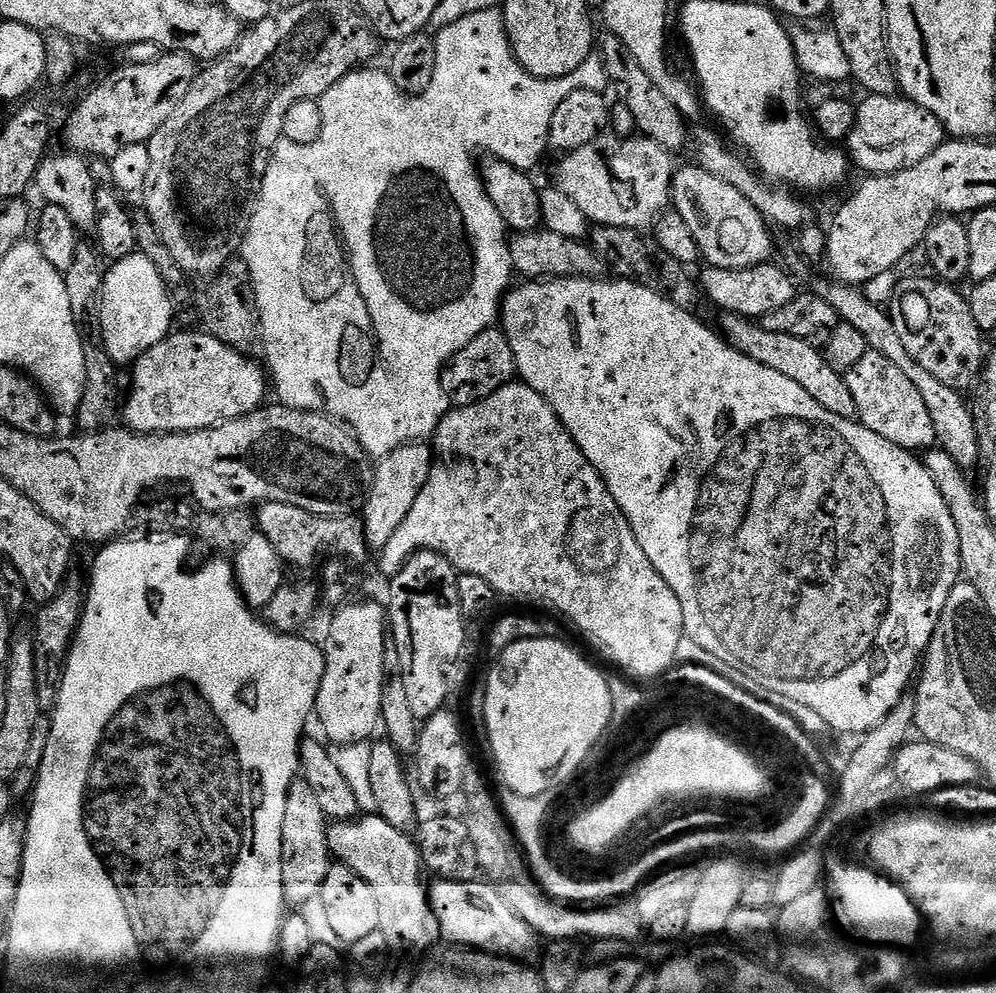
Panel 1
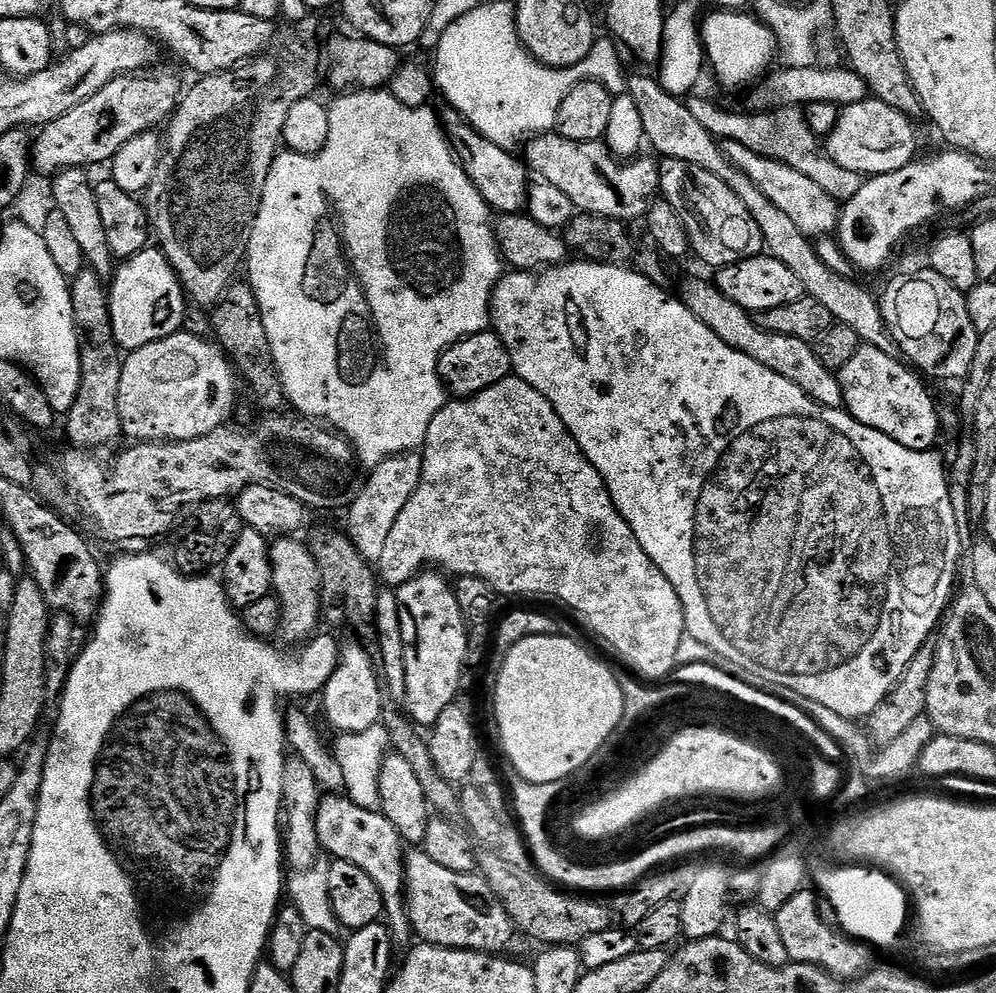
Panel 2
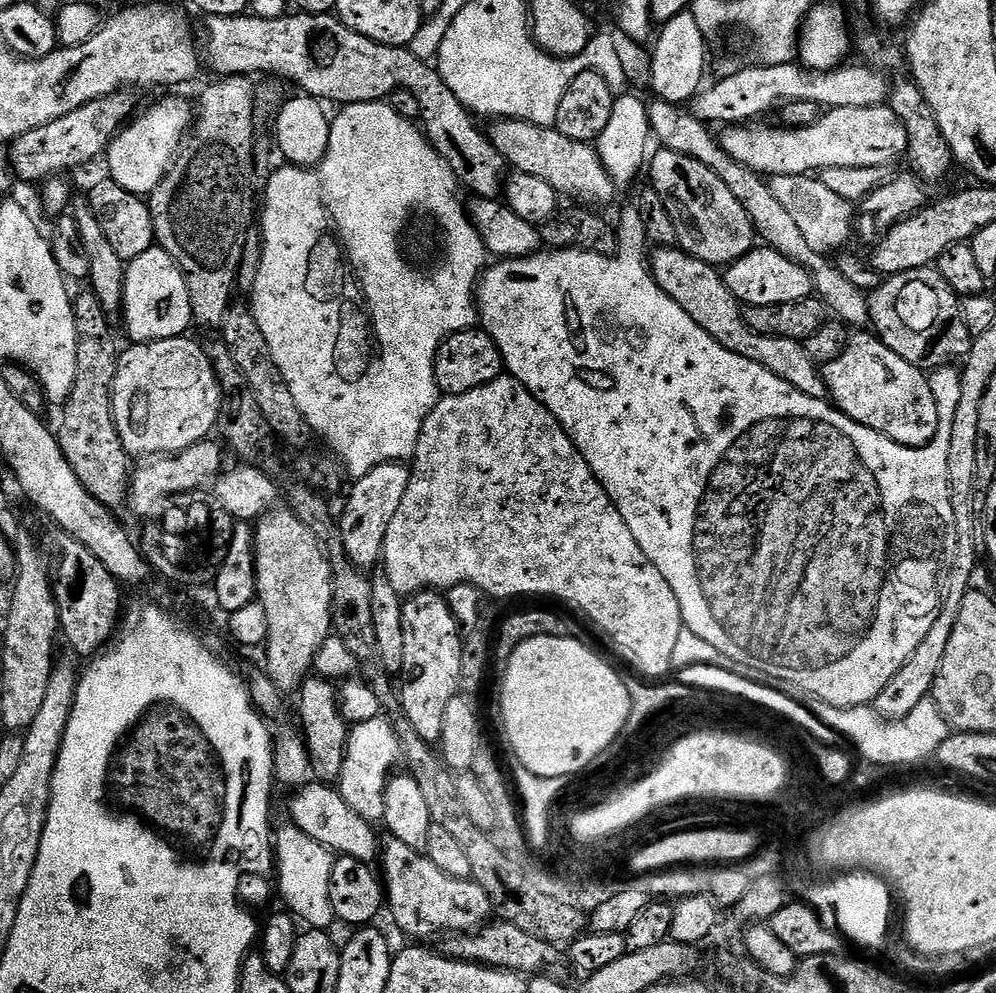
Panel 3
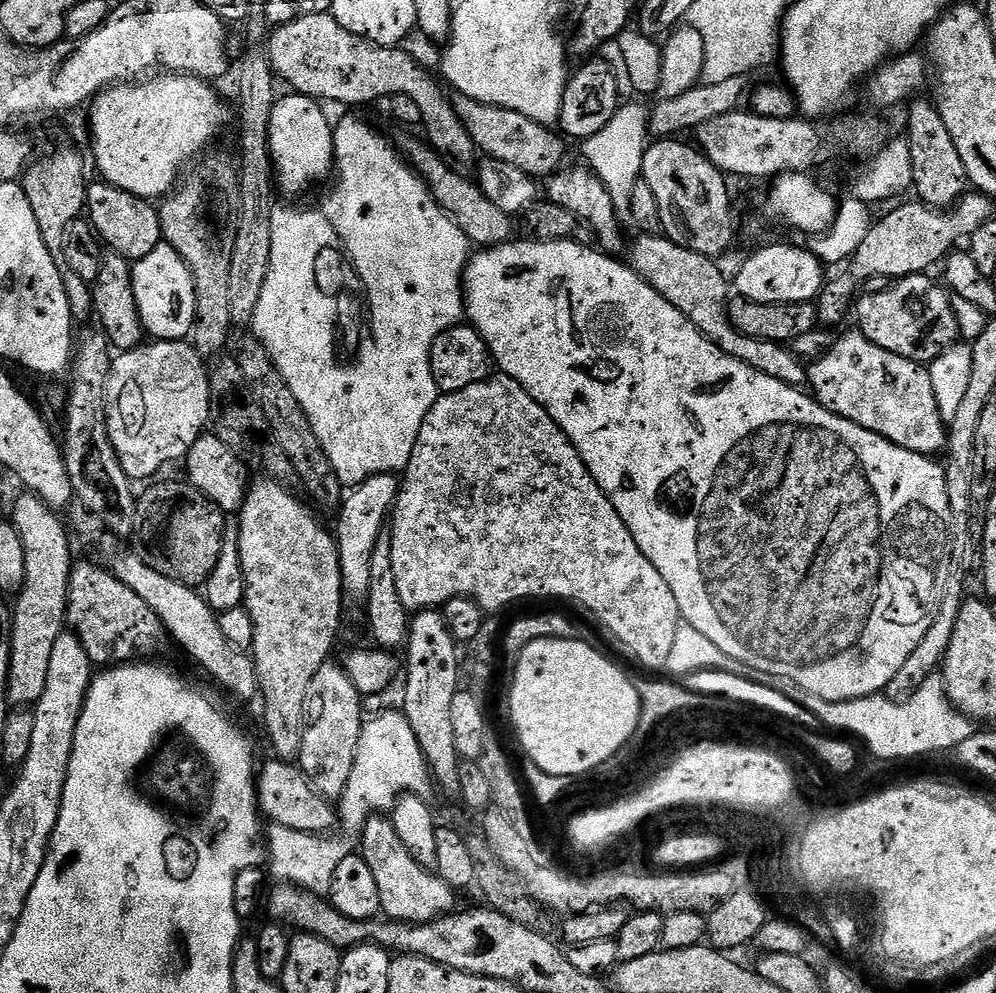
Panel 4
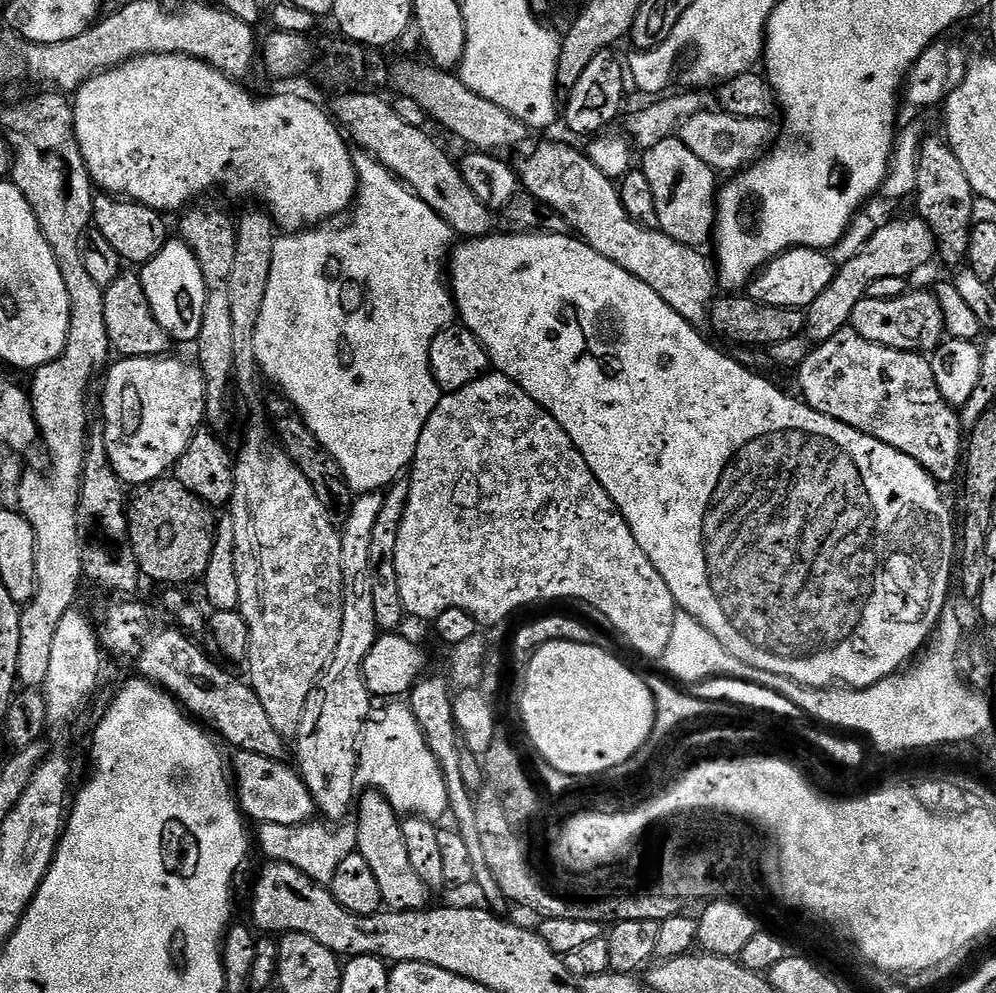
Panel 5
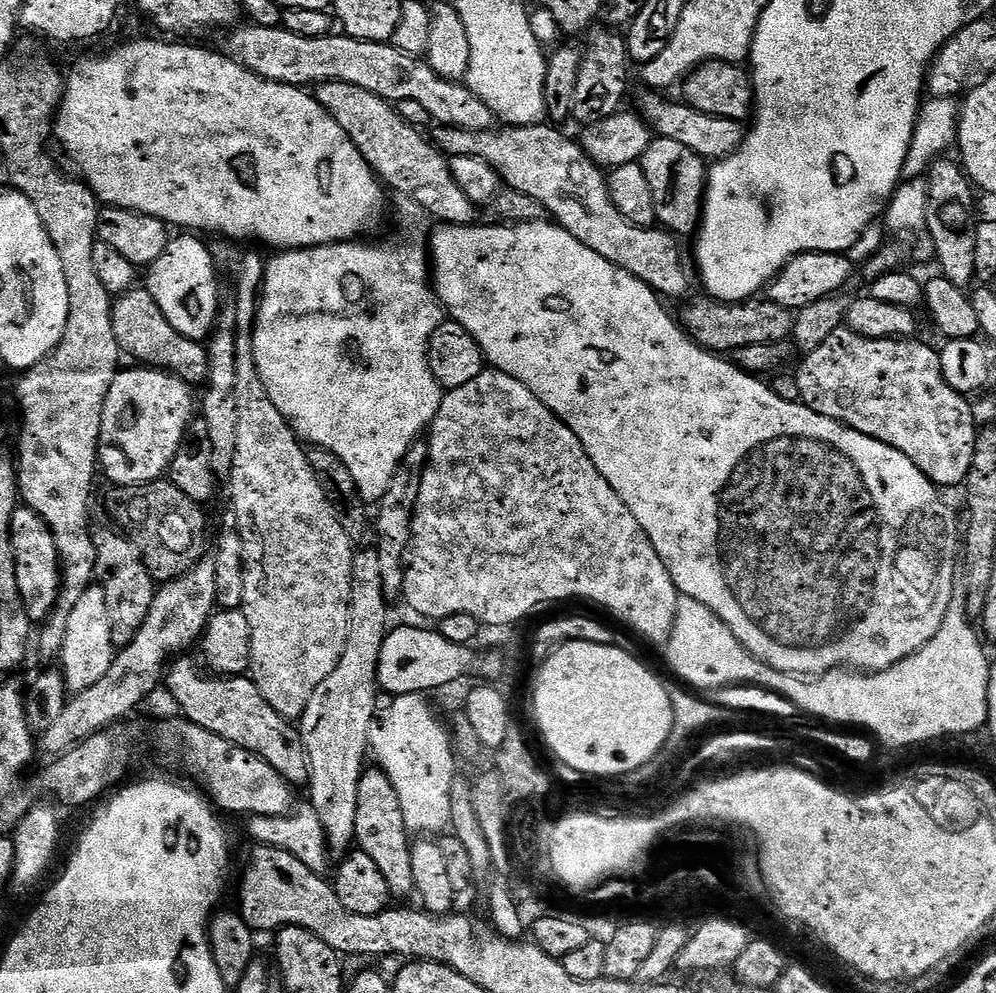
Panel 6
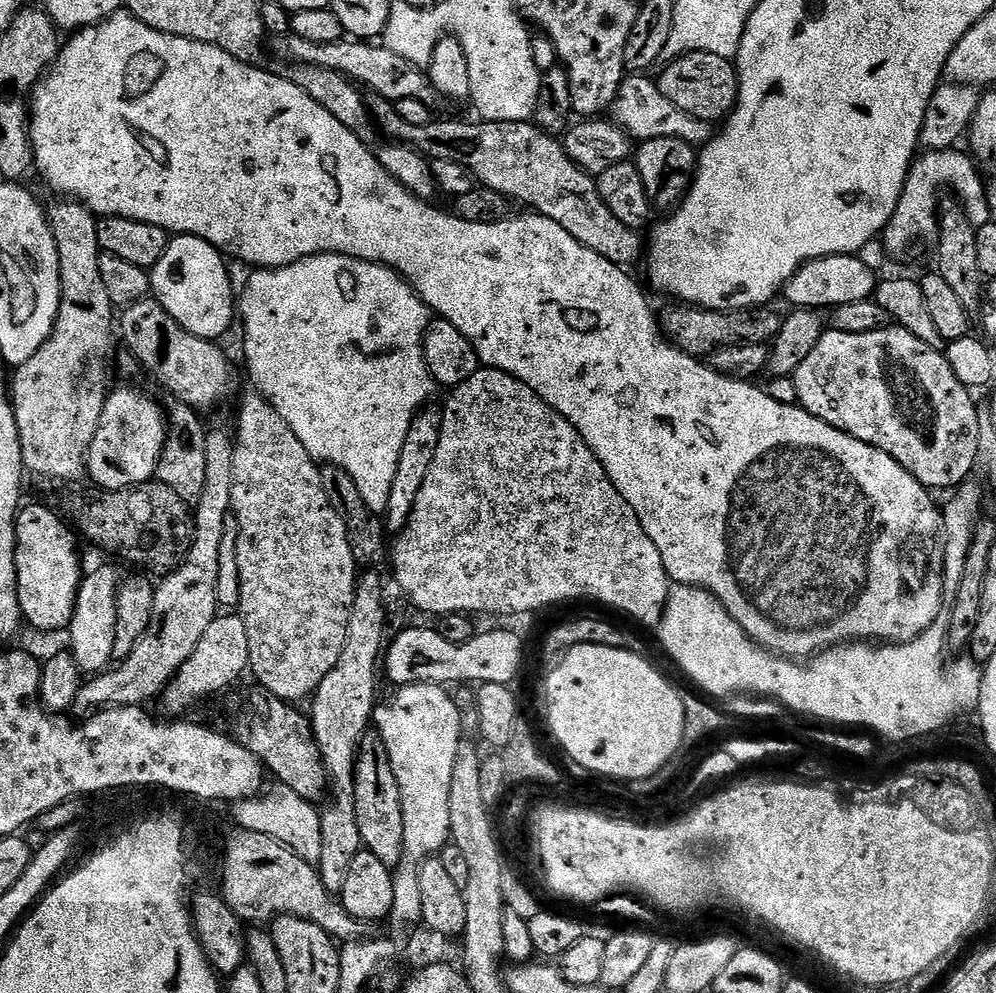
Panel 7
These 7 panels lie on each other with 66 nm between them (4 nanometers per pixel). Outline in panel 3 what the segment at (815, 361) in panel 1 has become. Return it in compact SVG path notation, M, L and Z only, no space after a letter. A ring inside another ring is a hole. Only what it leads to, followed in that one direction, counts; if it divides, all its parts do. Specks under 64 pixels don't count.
M678 246L657 247L650 256L650 276L651 279L658 282L658 286L663 292L670 294L670 298L674 298L674 302L678 302L678 306L682 306L682 310L686 310L686 314L690 314L690 318L694 318L694 322L698 322L698 326L702 326L702 330L706 330L706 334L710 334L710 338L714 338L714 342L718 342L718 346L726 346L726 350L730 350L730 354L738 354L750 362L758 362L758 366L766 366L766 370L770 370L770 374L782 378L782 382L794 386L794 390L802 390L802 394L806 394L810 398L828 400L823 371L810 358L810 354L806 354L803 343L790 338L770 338L750 330L750 326L744 321L740 301L734 298L734 294L730 294L723 275L713 265L689 256Z

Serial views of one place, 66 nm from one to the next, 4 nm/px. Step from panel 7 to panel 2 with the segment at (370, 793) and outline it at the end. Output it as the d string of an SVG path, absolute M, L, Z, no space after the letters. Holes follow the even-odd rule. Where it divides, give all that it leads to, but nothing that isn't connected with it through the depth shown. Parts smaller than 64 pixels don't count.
M422 850L405 851L404 895L411 931L415 935L417 932L423 943L436 944L440 948L504 954L512 939L518 936L515 922L503 909L483 875L445 870Z

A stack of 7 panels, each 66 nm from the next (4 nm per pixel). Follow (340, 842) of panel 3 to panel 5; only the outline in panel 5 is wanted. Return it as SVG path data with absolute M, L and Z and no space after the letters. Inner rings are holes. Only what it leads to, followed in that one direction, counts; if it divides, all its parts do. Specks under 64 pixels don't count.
M237 751L235 755L230 760L234 791L240 811L249 821L256 820L257 825L298 826L309 823L317 815L314 798L310 790L306 790L299 771L291 763L249 752Z

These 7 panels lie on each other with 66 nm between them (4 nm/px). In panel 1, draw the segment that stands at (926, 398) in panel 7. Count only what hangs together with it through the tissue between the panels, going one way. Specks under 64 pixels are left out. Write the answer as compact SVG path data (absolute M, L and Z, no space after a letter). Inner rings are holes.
M870 350L846 375L859 423L886 438L886 442L913 454L923 453L936 444L934 422L926 411L926 402L922 402L922 394L918 394L918 386L890 358L882 358L882 354Z

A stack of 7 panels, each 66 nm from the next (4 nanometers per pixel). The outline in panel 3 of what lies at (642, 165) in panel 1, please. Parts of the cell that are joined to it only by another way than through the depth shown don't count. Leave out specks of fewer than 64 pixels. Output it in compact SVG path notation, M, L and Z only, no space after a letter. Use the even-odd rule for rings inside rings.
M497 119L493 124L496 125L486 132L488 141L494 150L498 150L498 154L502 154L509 169L531 174L533 178L542 178L542 182L550 182L550 186L554 186L561 197L577 196L580 199L577 201L592 206L608 204L618 195L616 184L603 168L597 149L591 143L566 138L566 134L562 134L555 126L543 128L525 120Z

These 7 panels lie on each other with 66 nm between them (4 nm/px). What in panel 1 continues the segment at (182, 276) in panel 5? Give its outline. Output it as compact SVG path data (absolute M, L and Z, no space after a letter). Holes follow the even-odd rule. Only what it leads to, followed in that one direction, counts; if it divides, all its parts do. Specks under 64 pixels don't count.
M139 250L132 253L131 256L122 258L121 260L115 261L104 273L104 288L100 291L100 317L102 318L102 338L106 342L106 350L110 354L112 361L117 366L131 366L136 363L137 358L141 352L150 350L154 346L158 346L158 342L162 342L166 337L173 331L174 325L172 325L172 296L173 293L170 291L168 285L163 280L162 275L158 272L158 267L150 260L150 258L143 255Z

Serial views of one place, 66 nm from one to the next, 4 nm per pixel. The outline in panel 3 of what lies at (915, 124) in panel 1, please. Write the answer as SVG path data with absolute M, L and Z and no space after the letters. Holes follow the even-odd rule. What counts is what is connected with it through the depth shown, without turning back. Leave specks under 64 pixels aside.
M887 104L878 106L842 106L827 109L814 126L790 128L775 126L755 132L752 126L728 126L719 133L718 139L722 150L742 166L759 172L765 178L778 175L819 174L825 168L849 168L850 166L866 166L867 168L888 168L895 156L903 157L908 150L906 142L906 126L898 114Z

